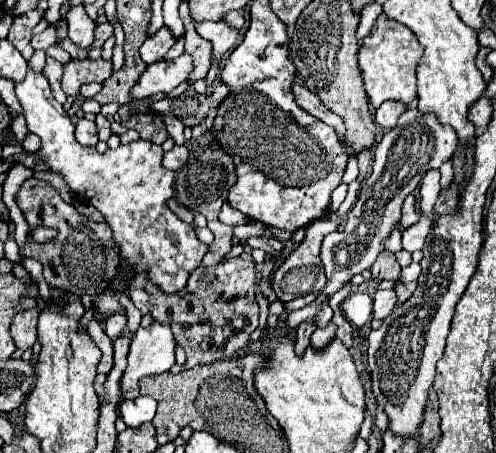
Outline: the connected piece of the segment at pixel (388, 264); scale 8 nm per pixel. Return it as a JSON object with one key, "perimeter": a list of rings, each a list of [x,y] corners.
{"perimeter":[[[382,251],[382,253],[378,255],[378,259],[376,259],[376,263],[370,267],[370,271],[372,271],[374,277],[380,275],[380,277],[384,277],[384,279],[396,281],[396,277],[400,275],[400,265],[398,265],[394,253]]]}

